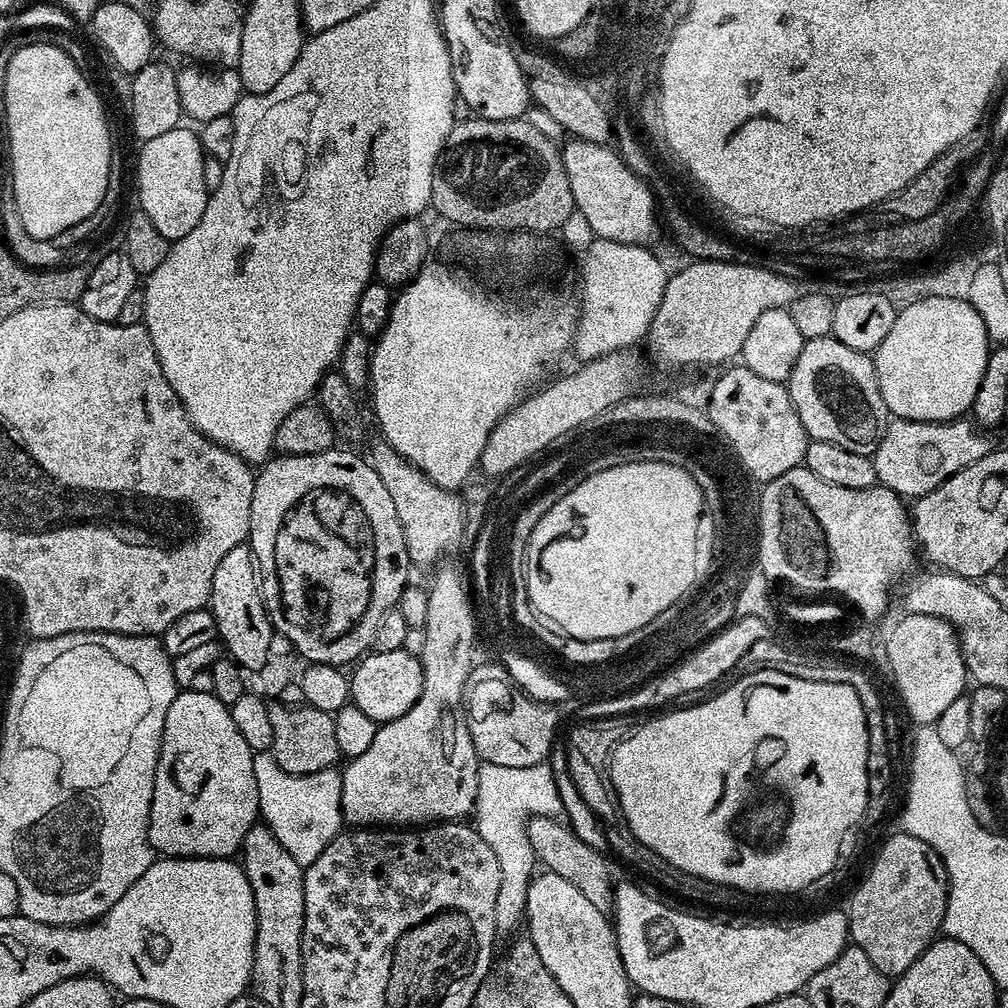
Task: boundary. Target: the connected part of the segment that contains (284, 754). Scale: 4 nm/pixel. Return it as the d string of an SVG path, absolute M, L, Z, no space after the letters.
M279 702L269 703L270 726L274 726L274 742L270 749L272 757L290 774L314 774L333 767L341 759L338 737L334 734L336 717L333 713L317 708L301 706L287 708Z

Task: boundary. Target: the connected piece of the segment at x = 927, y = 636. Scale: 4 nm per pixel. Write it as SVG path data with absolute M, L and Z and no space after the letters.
M905 615L887 633L889 644L891 679L900 691L904 708L917 720L917 725L932 726L954 702L954 698L965 695L964 659L960 653L960 638L956 629L943 618L933 616Z

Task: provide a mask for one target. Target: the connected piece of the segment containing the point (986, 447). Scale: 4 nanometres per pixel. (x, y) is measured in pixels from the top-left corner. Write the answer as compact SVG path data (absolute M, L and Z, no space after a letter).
M892 418L888 421L888 428L882 434L882 442L878 442L876 451L871 458L874 462L874 474L876 475L879 487L889 488L901 498L919 498L930 494L942 482L946 482L958 470L978 462L986 453L993 451L994 444L991 444L984 436L985 433L971 419L957 418L955 420L902 420Z

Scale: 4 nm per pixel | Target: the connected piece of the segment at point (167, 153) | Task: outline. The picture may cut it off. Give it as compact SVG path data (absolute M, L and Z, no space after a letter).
M177 126L174 130L166 130L166 134L158 134L158 138L143 141L139 145L140 157L136 160L139 211L154 222L158 234L169 242L186 238L186 234L198 226L198 218L202 218L202 210L206 210L210 195L204 177L205 150L199 135L184 127Z

